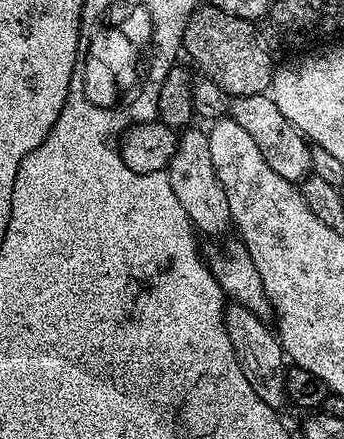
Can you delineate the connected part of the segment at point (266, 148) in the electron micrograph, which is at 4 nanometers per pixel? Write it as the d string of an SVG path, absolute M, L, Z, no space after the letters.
M267 93L235 97L230 104L230 116L251 134L265 162L286 181L299 183L313 171L309 143L298 129L284 118L280 108Z

